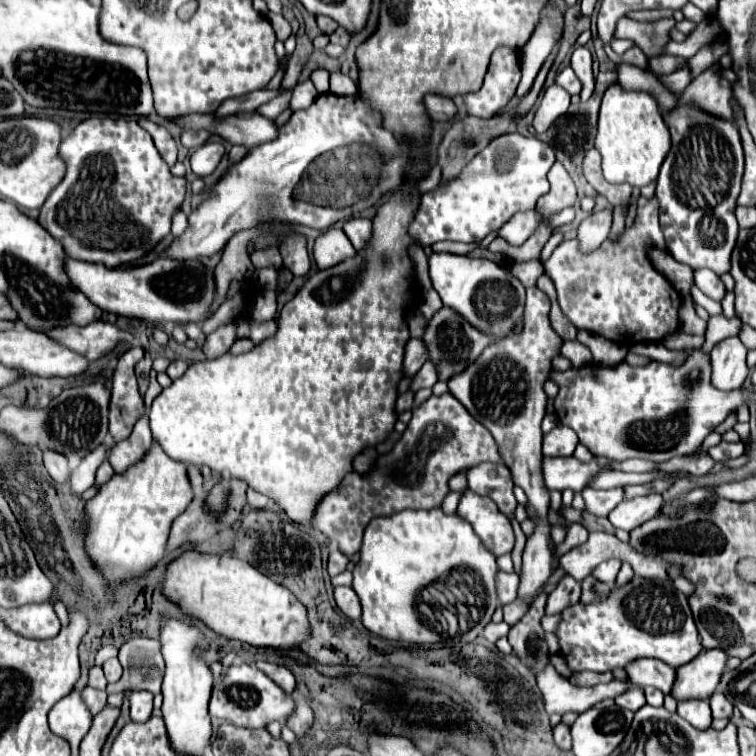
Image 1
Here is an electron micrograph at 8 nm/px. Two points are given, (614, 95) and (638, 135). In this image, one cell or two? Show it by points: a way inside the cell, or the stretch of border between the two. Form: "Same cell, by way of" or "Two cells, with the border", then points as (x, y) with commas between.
Same cell, by way of (636, 133)

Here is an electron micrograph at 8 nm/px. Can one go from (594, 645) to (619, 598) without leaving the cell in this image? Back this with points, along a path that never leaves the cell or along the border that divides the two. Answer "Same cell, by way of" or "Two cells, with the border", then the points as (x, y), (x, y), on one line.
Same cell, by way of (592, 629), (604, 621)

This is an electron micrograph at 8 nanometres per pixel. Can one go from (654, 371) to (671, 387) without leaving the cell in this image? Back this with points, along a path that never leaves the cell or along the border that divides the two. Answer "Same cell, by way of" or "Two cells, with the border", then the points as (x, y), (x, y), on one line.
Same cell, by way of (654, 384)

